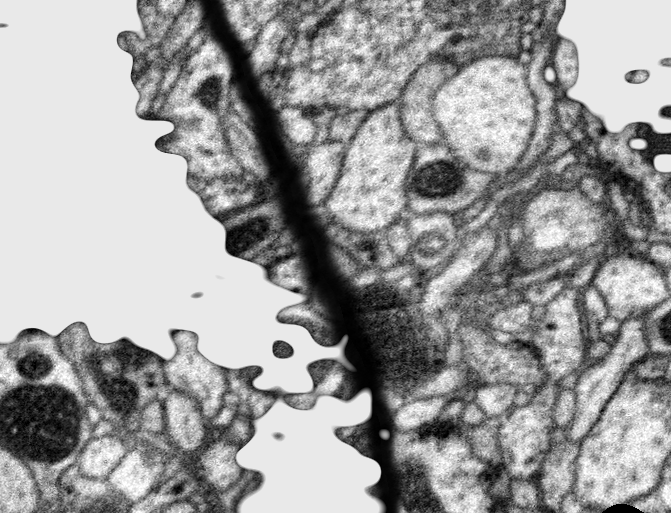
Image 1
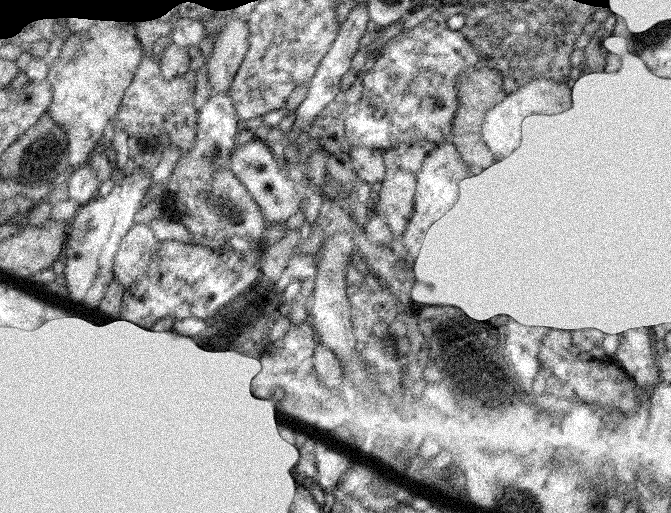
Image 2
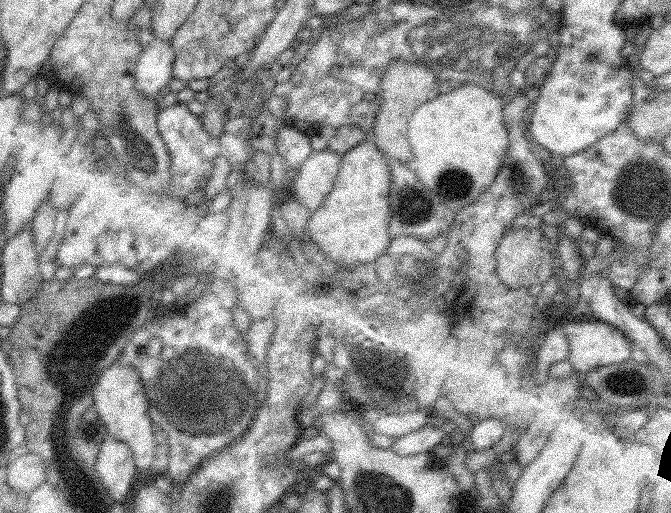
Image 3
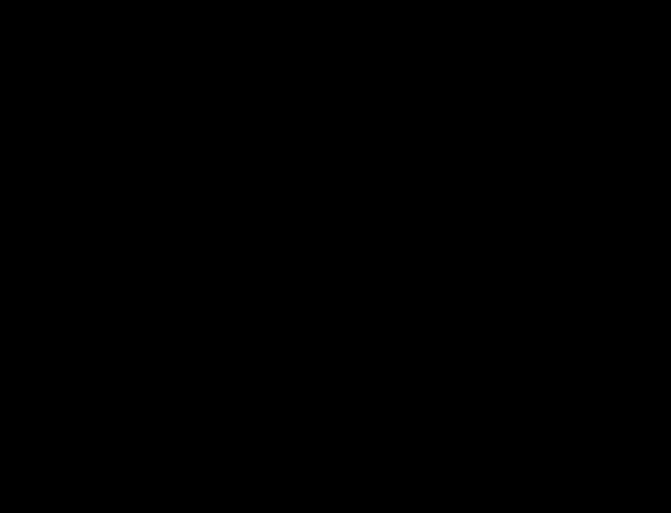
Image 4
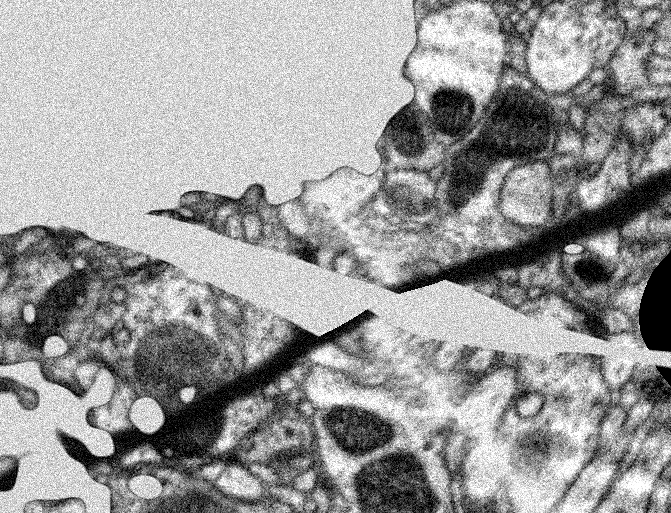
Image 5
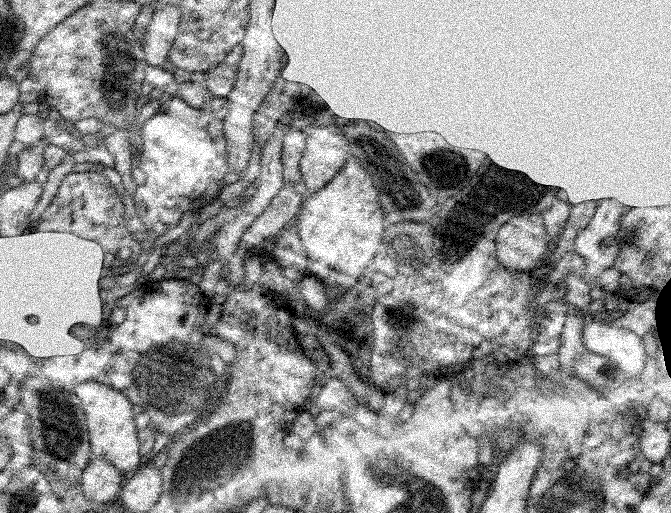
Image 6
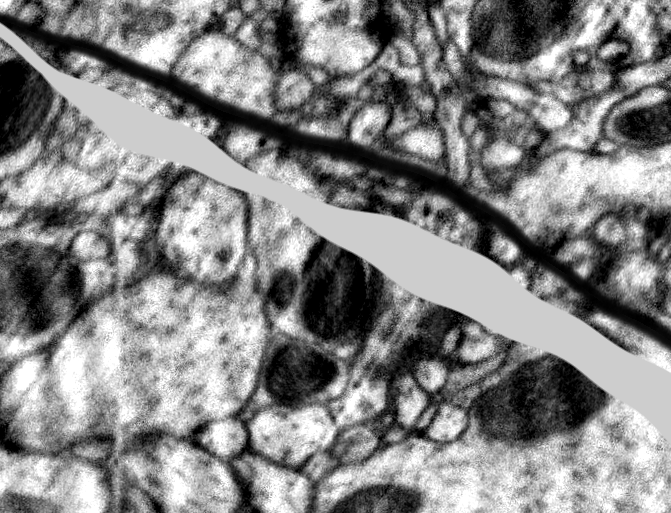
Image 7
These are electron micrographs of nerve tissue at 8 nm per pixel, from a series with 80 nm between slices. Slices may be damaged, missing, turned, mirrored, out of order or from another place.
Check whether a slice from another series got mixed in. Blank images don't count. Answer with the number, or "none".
7

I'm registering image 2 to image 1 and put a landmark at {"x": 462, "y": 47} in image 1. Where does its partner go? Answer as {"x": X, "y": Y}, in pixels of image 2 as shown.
{"x": 510, "y": 75}

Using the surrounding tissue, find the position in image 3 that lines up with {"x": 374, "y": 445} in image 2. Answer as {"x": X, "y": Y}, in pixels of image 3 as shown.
{"x": 254, "y": 420}

